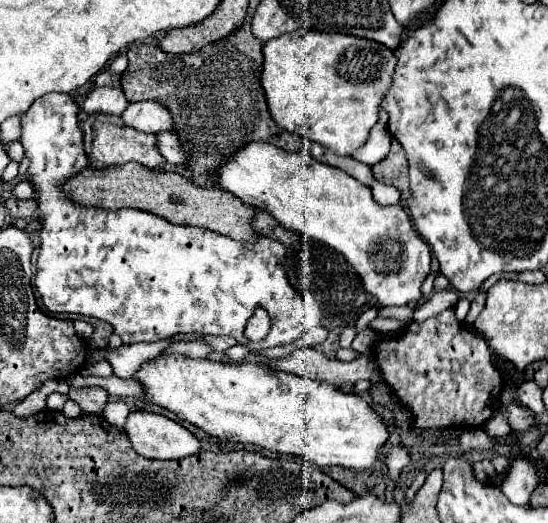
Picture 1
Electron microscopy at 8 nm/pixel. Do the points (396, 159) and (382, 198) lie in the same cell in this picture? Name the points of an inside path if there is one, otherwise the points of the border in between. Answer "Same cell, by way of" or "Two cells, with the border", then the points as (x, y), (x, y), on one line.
Two cells, with the border (375, 181), (380, 181), (380, 183), (385, 183), (386, 185), (393, 185), (395, 188), (398, 188), (400, 190), (402, 199)

